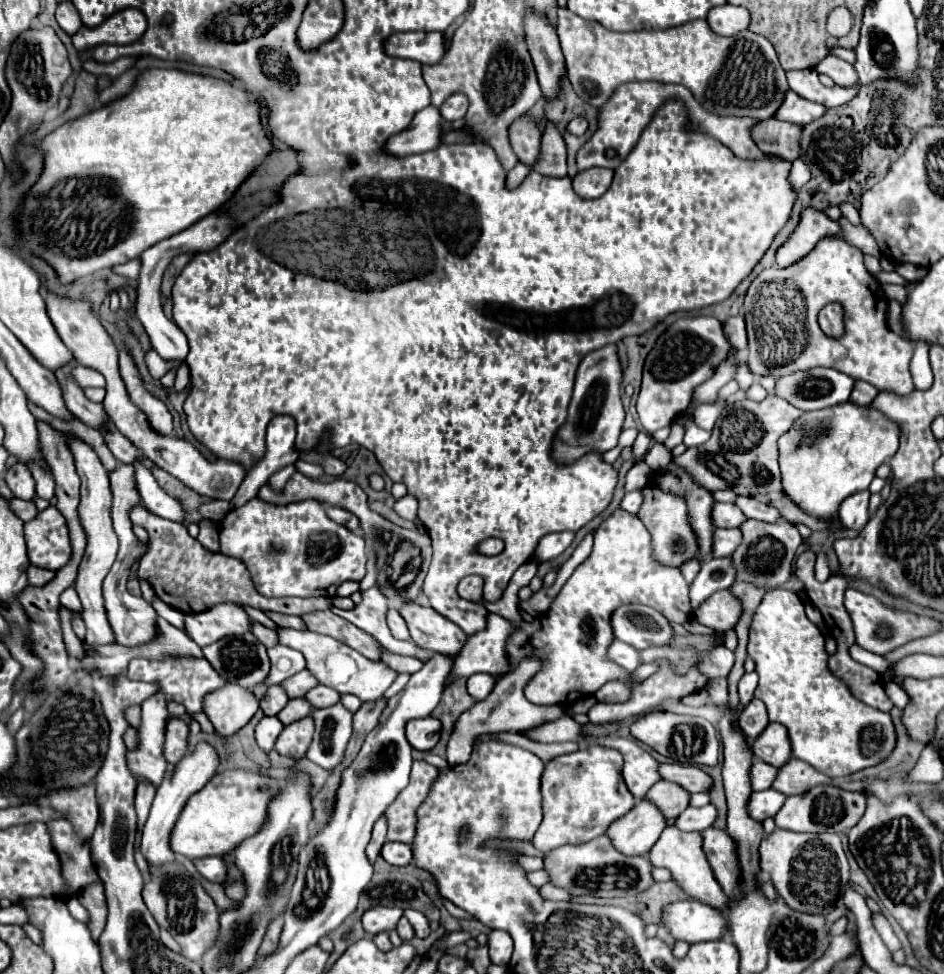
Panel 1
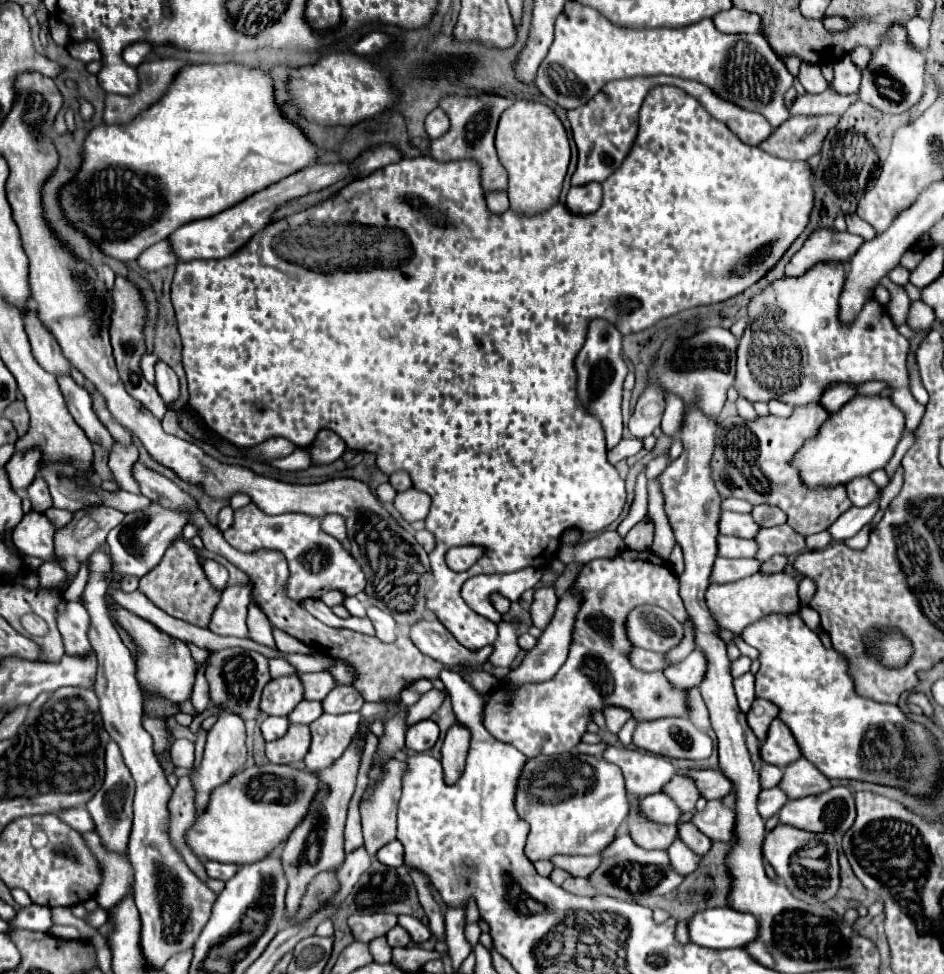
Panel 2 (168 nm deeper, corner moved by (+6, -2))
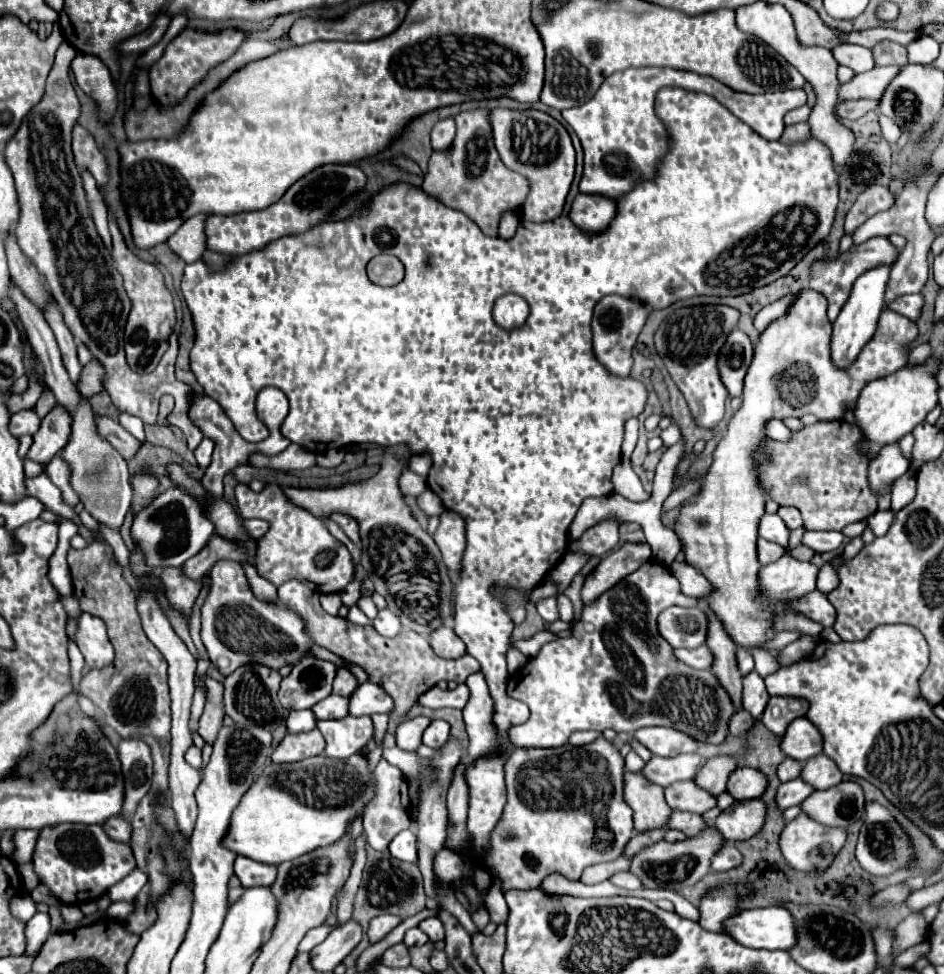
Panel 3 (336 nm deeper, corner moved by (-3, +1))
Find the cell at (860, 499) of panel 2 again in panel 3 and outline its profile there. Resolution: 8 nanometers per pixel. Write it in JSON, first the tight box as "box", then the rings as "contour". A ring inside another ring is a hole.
{"box":[869,445,909,509],"contour":[[[889,445],[869,461],[869,485],[877,495],[879,509],[891,507],[889,485],[909,469],[909,461],[901,455],[899,445]]]}

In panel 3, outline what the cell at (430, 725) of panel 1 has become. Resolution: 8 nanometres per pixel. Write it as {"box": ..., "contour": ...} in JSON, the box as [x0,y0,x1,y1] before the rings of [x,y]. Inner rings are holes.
{"box":[423,721,449,749],"contour":[[[431,721],[423,733],[423,743],[431,749],[439,749],[449,741],[449,723],[447,721]]]}

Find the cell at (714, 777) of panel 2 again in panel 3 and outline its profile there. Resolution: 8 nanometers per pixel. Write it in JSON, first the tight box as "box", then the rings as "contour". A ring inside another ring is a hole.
{"box":[727,767,767,801],"contour":[[[743,767],[743,769],[735,769],[729,775],[727,793],[737,801],[755,799],[765,791],[765,785],[767,785],[767,781],[765,781],[763,773],[749,769],[749,767]]]}

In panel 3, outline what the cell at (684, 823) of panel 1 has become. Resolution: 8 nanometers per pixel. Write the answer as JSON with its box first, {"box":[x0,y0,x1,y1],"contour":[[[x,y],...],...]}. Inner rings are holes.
{"box":[713,799,765,841],"contour":[[[749,799],[737,801],[733,809],[721,811],[713,827],[727,841],[745,841],[763,827],[763,821],[765,821],[765,805],[759,799]]]}

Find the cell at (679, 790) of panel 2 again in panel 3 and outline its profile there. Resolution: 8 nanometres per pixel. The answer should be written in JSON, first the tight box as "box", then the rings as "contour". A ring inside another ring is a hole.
{"box":[693,757,735,795],"contour":[[[711,757],[707,759],[707,763],[697,771],[697,777],[693,779],[695,785],[701,785],[701,789],[705,789],[707,793],[719,795],[721,791],[725,791],[725,783],[729,773],[735,769],[735,759],[733,757]]]}

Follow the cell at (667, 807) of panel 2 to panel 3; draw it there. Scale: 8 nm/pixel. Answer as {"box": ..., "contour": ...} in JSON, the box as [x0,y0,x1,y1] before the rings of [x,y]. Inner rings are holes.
{"box":[665,781,715,815],"contour":[[[679,781],[665,789],[665,801],[671,809],[689,811],[703,815],[707,809],[715,807],[715,797],[699,789],[693,781]]]}

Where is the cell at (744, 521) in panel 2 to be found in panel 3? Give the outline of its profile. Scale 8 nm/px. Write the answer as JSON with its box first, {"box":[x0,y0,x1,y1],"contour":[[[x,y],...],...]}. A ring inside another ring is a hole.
{"box":[757,515,789,545],"contour":[[[763,515],[761,517],[761,525],[757,527],[757,533],[759,537],[767,539],[767,541],[773,541],[773,543],[779,543],[779,545],[787,545],[787,537],[789,537],[789,531],[783,523],[783,519],[779,515]]]}

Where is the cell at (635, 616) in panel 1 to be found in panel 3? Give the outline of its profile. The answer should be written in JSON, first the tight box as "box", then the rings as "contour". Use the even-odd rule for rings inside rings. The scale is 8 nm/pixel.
{"box":[657,607,707,647],"contour":[[[669,607],[659,613],[657,629],[671,647],[699,647],[707,637],[707,617],[699,607]]]}

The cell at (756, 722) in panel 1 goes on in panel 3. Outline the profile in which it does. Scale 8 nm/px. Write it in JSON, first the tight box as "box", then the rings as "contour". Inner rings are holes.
{"box":[761,697,807,737],"contour":[[[771,697],[767,707],[765,707],[765,713],[761,717],[763,725],[771,731],[771,733],[777,733],[779,737],[785,733],[787,725],[805,715],[807,711],[807,701],[805,699],[793,699],[793,697]]]}

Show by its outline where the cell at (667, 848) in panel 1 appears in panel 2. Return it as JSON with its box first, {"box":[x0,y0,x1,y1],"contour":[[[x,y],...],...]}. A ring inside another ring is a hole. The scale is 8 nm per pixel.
{"box":[628,800,678,848],"contour":[[[630,800],[630,816],[628,816],[628,834],[642,848],[668,848],[678,836],[676,826],[664,826],[642,818],[640,800]]]}

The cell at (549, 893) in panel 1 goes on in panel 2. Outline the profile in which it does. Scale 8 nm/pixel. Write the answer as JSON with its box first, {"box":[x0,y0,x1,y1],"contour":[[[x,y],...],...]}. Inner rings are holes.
{"box":[562,878,596,896],"contour":[[[568,878],[562,884],[562,888],[572,894],[578,894],[578,896],[594,896],[596,894],[596,888],[588,882],[588,878]]]}

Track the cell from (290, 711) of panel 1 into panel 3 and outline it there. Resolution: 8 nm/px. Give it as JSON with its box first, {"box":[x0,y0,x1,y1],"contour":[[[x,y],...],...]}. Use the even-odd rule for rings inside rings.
{"box":[313,695,349,719],"contour":[[[329,695],[325,697],[325,701],[319,701],[317,705],[313,705],[313,715],[315,719],[341,719],[345,717],[349,699],[347,697],[339,697],[339,695]]]}

